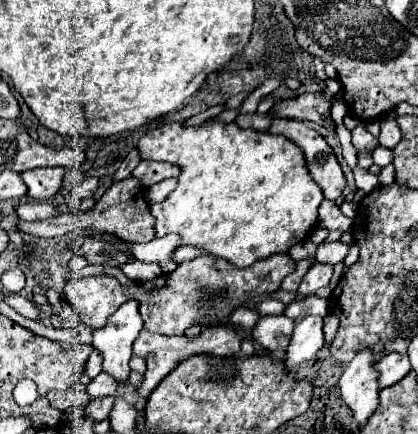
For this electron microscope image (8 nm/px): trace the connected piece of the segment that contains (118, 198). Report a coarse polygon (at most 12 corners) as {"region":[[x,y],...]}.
{"region":[[114,182],[86,212],[22,222],[20,230],[62,238],[76,230],[150,242],[146,186]]}

